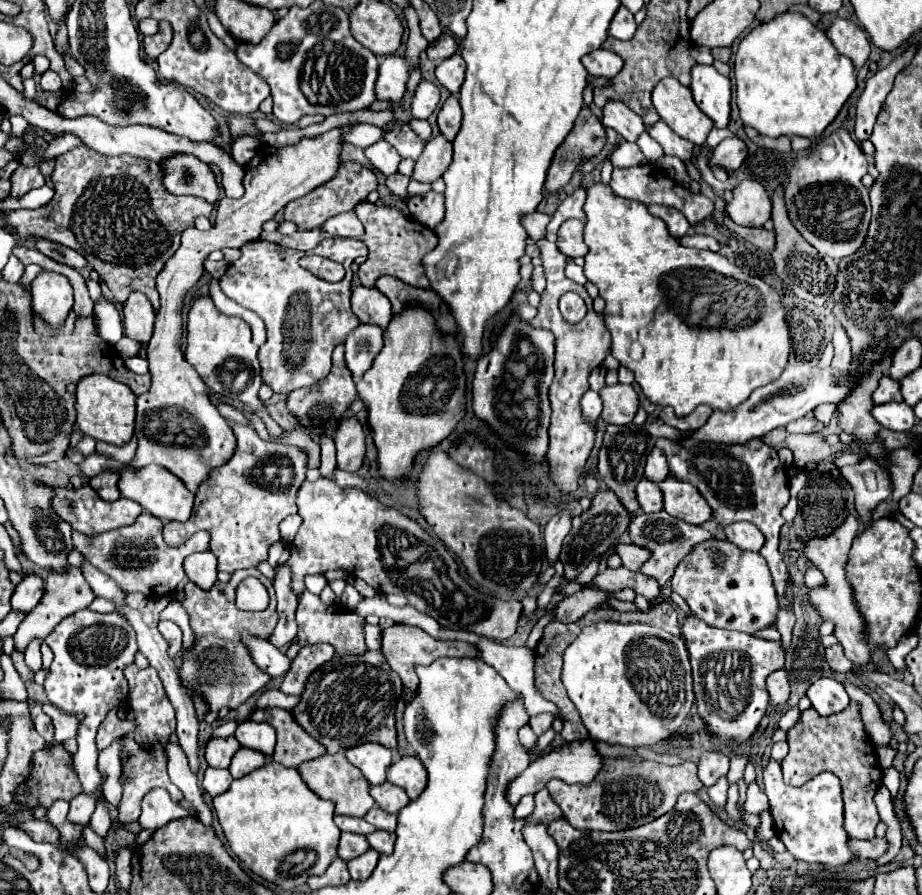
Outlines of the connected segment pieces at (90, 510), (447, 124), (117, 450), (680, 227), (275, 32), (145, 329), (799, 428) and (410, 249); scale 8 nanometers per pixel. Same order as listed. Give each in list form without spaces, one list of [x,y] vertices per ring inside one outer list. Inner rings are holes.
[[[82,485],[78,489],[68,489],[68,487],[54,487],[54,497],[52,497],[52,511],[66,523],[72,525],[74,531],[80,531],[84,535],[98,535],[110,529],[118,529],[124,525],[132,525],[136,517],[142,513],[142,507],[136,501],[130,501],[126,497],[120,497],[114,503],[102,501],[98,493],[90,485]]]
[[[450,95],[444,105],[440,107],[438,111],[438,127],[440,127],[440,133],[452,141],[460,129],[460,123],[462,123],[462,107],[458,103],[458,99],[454,95]]]
[[[136,436],[123,446],[114,446],[102,441],[98,441],[96,444],[96,452],[108,457],[113,457],[117,461],[122,463],[129,463],[135,456],[138,446],[138,440]]]
[[[648,205],[648,211],[660,217],[668,225],[672,237],[680,239],[690,233],[690,223],[684,219],[684,215],[680,215],[680,211],[674,211],[672,207],[664,207],[664,205]]]
[[[322,1],[310,3],[310,7],[290,7],[288,15],[278,19],[270,33],[258,43],[238,43],[236,51],[238,59],[250,67],[256,75],[260,75],[272,89],[274,97],[274,117],[286,125],[294,125],[304,115],[324,115],[330,117],[342,111],[358,111],[366,109],[374,103],[374,81],[376,81],[376,67],[378,57],[362,47],[352,35],[348,27],[348,13],[340,7],[326,5]]]
[[[134,291],[124,303],[124,335],[140,343],[148,343],[152,337],[154,325],[154,307],[148,297],[140,291]]]
[[[798,419],[798,421],[792,421],[786,431],[788,433],[820,433],[824,429],[824,423],[816,421],[816,419]]]
[[[362,201],[360,205],[354,207],[358,219],[366,225],[366,233],[362,241],[368,247],[368,259],[359,266],[358,277],[364,287],[374,287],[374,283],[382,275],[392,275],[408,285],[416,287],[430,287],[428,279],[422,271],[422,257],[428,253],[428,243],[434,247],[438,243],[438,237],[432,229],[426,229],[422,223],[416,219],[412,221],[410,215],[402,213],[398,207],[388,207],[388,205],[374,205],[368,201]]]

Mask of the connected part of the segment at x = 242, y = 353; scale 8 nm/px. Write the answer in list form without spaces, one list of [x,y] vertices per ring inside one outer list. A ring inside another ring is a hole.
[[[210,295],[198,297],[190,311],[188,311],[188,345],[186,345],[186,361],[198,371],[198,375],[202,377],[202,381],[208,385],[208,389],[212,389],[214,393],[224,393],[224,389],[220,387],[220,379],[218,379],[218,369],[222,367],[222,363],[226,359],[238,359],[238,361],[252,361],[256,363],[252,367],[252,373],[260,373],[258,367],[258,347],[252,343],[252,335],[250,335],[250,327],[248,323],[244,323],[240,317],[226,317],[222,315],[216,307]]]

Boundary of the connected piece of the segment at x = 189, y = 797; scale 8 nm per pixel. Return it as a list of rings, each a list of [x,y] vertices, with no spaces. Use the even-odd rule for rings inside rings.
[[[168,743],[168,775],[174,781],[174,785],[178,785],[182,789],[184,799],[196,811],[198,821],[204,827],[214,829],[214,815],[212,815],[210,807],[202,801],[202,791],[198,787],[198,779],[192,777],[188,759],[186,759],[184,751],[180,751],[178,743]]]

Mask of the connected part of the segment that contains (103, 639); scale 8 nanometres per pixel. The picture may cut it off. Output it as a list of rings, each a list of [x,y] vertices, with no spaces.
[[[82,609],[60,621],[54,631],[46,637],[46,645],[54,653],[54,661],[50,665],[50,675],[44,681],[46,695],[52,705],[62,709],[64,713],[84,715],[78,725],[78,751],[74,755],[74,767],[78,779],[82,783],[82,793],[94,795],[98,803],[106,803],[112,819],[112,831],[120,831],[118,811],[112,803],[106,801],[102,793],[102,779],[96,769],[98,749],[96,749],[96,731],[104,721],[110,709],[116,707],[116,701],[124,701],[128,695],[128,683],[124,679],[122,669],[134,661],[134,653],[138,649],[136,635],[128,623],[114,611],[108,615]]]

